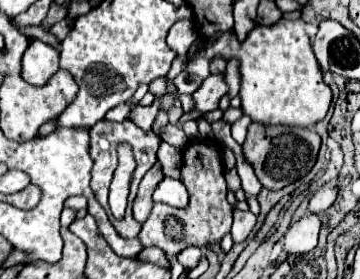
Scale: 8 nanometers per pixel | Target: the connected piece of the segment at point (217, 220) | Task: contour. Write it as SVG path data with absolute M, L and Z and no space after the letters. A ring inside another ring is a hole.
M211 139L191 141L183 147L181 179L191 195L185 209L155 203L149 219L141 227L139 241L143 247L161 247L167 255L179 255L187 247L207 247L221 241L233 223L233 207L227 201L225 167L223 167L223 145Z

